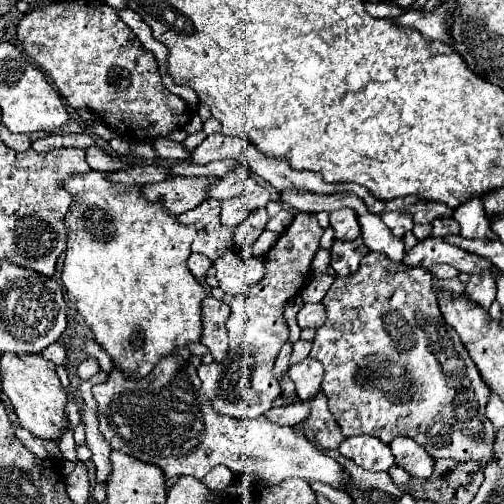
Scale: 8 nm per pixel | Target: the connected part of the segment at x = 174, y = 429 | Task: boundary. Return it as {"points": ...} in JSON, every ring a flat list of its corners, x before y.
{"points":[[169,354,167,358,159,360,157,366,147,374,145,378,129,378,123,374,123,370,113,368,109,374,109,380,105,384,97,384,93,388,93,396,99,402,99,432,105,436,109,446,113,450,121,450,129,456,135,456,143,462,159,466,167,478,173,476,193,476,201,480,211,468,225,464,235,474,257,474,261,480,265,480,269,486,279,484,285,478,297,476,303,480,323,482,333,488,339,488,339,484,349,484,351,478,345,474,345,470,339,466,337,460,331,456,319,452,305,436,293,434,291,426,281,426,275,422,269,422,265,416,257,418,231,418,225,414,217,414,211,400,201,396,199,392,201,382,195,372,195,366,187,362,179,354]]}

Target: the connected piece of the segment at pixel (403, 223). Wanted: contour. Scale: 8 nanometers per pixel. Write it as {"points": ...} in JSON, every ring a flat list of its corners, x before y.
{"points":[[385,212,381,214,383,222,389,226,389,230,395,234,395,236,403,236,407,230,413,228,413,216,409,212]]}

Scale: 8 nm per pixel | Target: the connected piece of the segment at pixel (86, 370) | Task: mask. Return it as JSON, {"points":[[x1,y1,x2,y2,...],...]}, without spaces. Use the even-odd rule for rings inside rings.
{"points":[[87,358,87,360,83,360,81,366,79,366,79,370,77,370,79,378,83,378,83,380,91,378,91,376,97,374,97,372,99,372,99,364,97,364,95,358]]}

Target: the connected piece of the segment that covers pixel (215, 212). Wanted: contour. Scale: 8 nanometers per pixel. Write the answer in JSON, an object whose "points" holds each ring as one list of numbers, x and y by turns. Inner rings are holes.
{"points":[[209,198,207,202,199,204,197,208,181,214,177,220,183,224,191,224,197,228,197,240,193,242,191,250,205,254,207,258,215,260,223,256,227,250,233,248,233,228,223,226,219,222,219,208,221,202]]}

